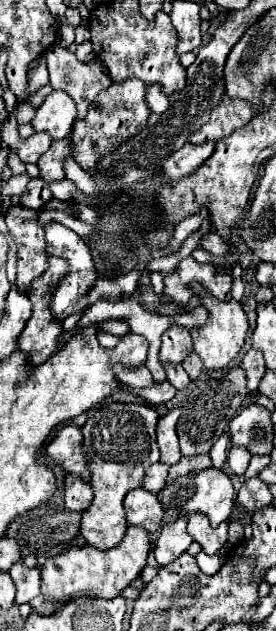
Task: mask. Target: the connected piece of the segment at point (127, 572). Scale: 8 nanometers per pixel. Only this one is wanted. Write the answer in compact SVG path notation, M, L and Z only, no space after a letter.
M127 527L127 535L123 541L107 551L101 551L91 545L73 545L61 555L49 559L41 569L41 593L31 601L33 611L39 615L55 613L59 607L69 603L75 597L103 597L113 599L117 597L133 579L137 579L147 565L147 557L151 553L149 533L143 527Z

